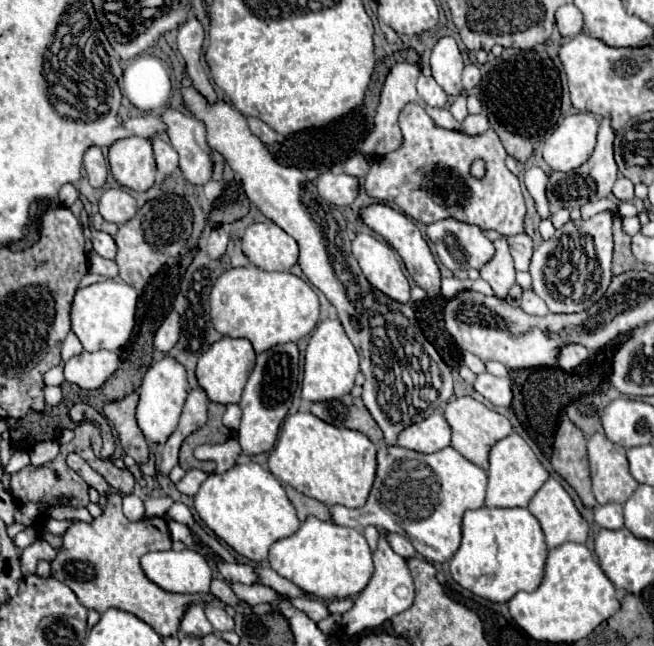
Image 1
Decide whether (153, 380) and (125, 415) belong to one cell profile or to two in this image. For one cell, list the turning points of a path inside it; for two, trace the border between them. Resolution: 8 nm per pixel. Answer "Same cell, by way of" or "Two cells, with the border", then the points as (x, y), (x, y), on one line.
Two cells, with the border (138, 391), (139, 403), (136, 409), (136, 421), (143, 436), (152, 446)

